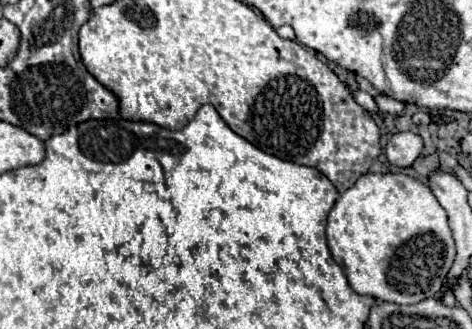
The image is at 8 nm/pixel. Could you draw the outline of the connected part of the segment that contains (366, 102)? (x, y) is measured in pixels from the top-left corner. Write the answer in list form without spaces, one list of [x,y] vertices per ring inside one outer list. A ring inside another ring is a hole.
[[[358,90],[358,92],[354,94],[354,98],[356,98],[356,102],[358,102],[364,110],[374,112],[374,114],[382,114],[382,112],[380,112],[380,108],[378,108],[378,104],[374,102],[374,98],[372,98],[370,94],[366,94],[366,92],[360,92],[360,90]]]

